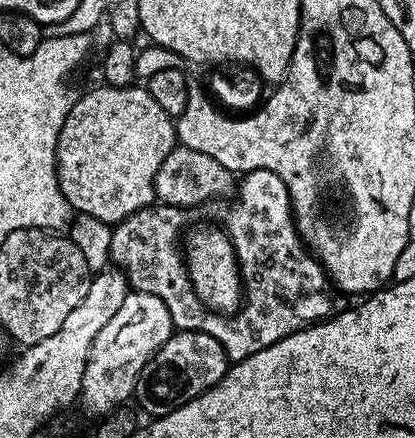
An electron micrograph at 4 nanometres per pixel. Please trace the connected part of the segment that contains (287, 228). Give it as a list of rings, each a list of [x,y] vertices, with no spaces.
[[[254,169],[242,174],[237,185],[239,202],[235,210],[227,217],[225,232],[237,247],[239,272],[243,288],[242,306],[234,315],[216,313],[207,308],[206,303],[198,297],[187,269],[184,250],[181,248],[179,232],[189,217],[188,210],[176,205],[152,203],[143,209],[133,211],[125,220],[112,228],[112,243],[109,244],[110,264],[127,276],[128,286],[134,292],[157,295],[165,307],[169,307],[172,326],[176,330],[197,331],[205,335],[213,335],[217,343],[225,351],[228,362],[234,363],[241,359],[249,359],[249,355],[257,355],[265,347],[277,343],[283,337],[293,335],[299,329],[316,324],[330,316],[332,286],[323,266],[314,257],[311,250],[303,244],[299,230],[295,227],[295,219],[291,212],[291,196],[287,184],[281,175],[273,175],[273,171]]]

